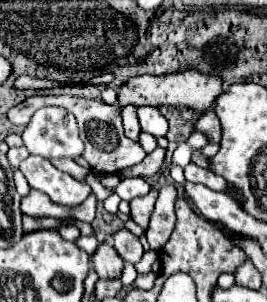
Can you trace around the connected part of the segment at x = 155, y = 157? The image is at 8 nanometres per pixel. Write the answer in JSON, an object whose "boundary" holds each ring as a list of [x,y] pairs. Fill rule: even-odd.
{"boundary":[[[157,147],[153,153],[149,153],[149,155],[145,157],[143,163],[139,163],[139,165],[123,171],[121,175],[123,175],[123,177],[153,177],[153,175],[161,169],[163,159],[165,159],[165,149]]]}

